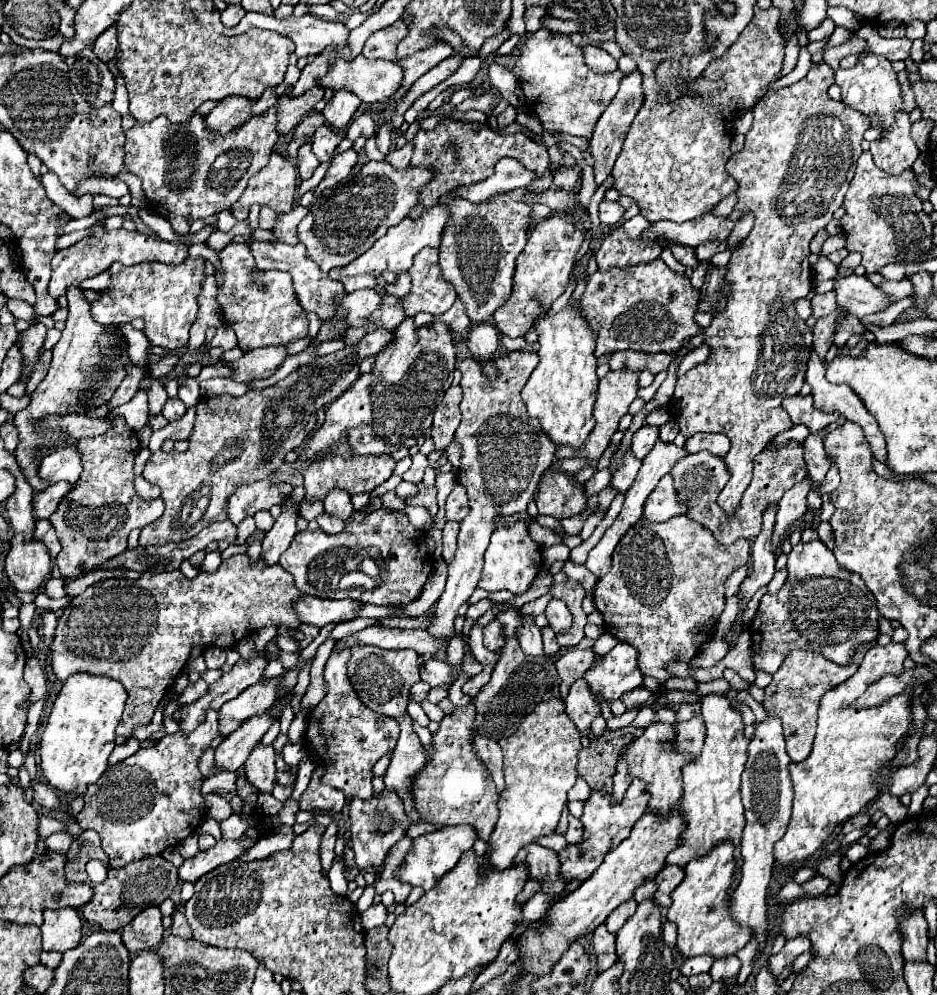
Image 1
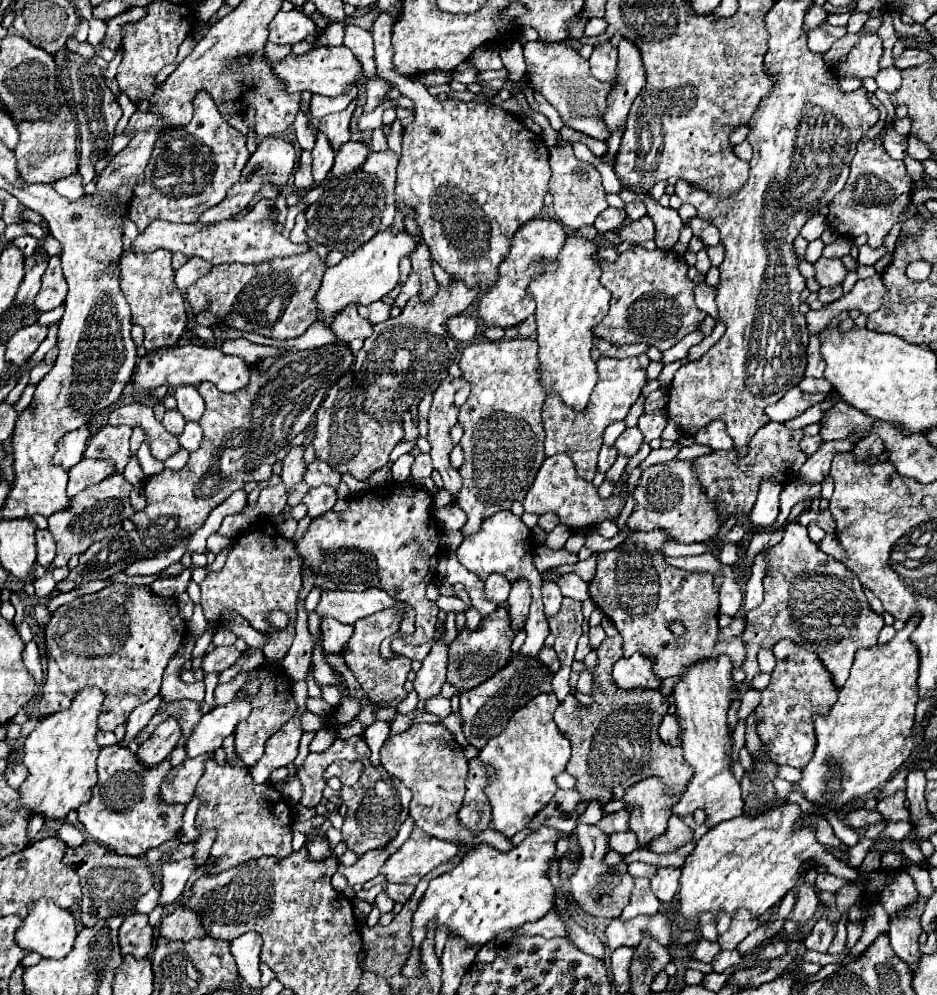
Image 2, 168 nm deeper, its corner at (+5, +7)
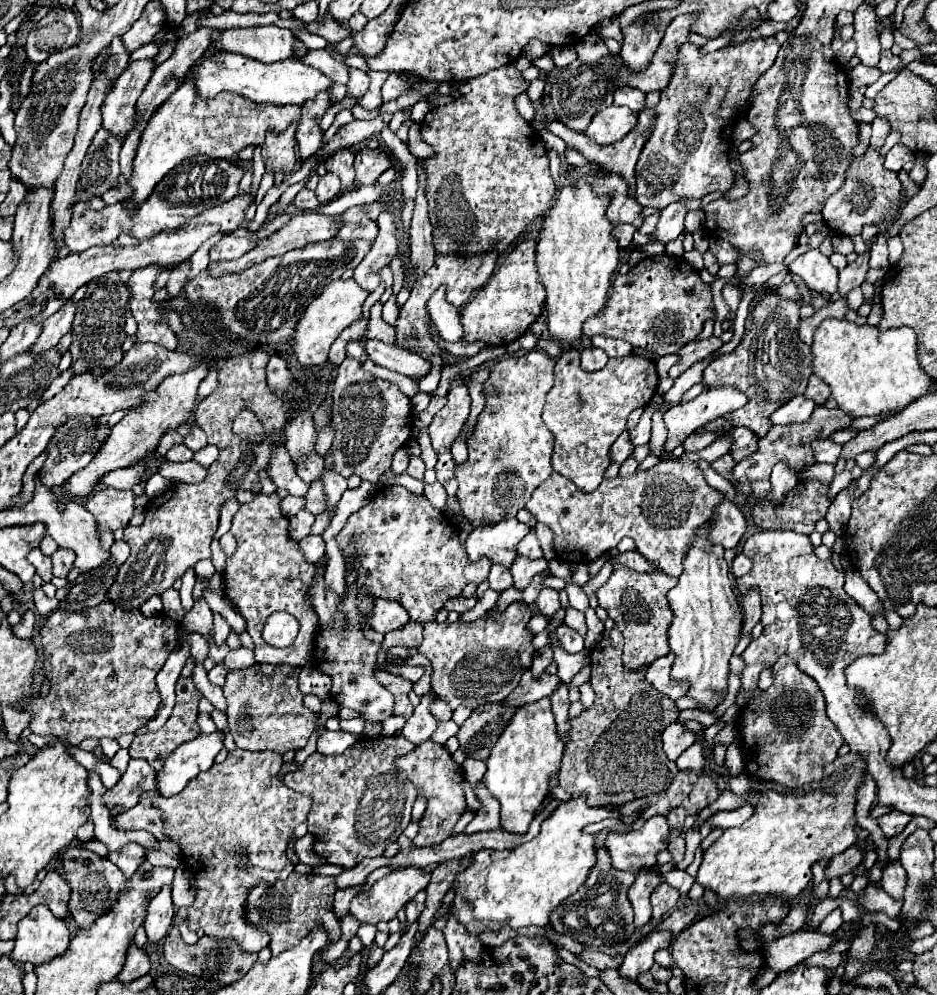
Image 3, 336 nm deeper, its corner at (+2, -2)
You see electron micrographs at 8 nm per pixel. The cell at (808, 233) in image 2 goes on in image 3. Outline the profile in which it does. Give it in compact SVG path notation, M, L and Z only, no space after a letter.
M808 250L790 264L790 272L798 274L810 290L834 294L838 290L838 270L820 250Z

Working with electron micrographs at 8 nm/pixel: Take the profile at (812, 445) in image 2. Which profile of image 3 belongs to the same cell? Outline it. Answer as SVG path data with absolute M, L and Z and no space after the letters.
M818 438L812 442L812 450L816 456L816 462L828 462L828 464L836 464L842 446L834 444L830 438Z

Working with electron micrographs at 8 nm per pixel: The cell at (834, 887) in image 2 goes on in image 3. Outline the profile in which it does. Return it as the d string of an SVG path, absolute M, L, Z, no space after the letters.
M868 886L866 894L858 898L860 906L872 912L882 912L888 914L892 920L902 920L902 900L890 898L882 888Z

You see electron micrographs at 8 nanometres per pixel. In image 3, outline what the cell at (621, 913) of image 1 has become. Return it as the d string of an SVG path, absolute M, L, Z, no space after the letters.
M600 848L598 862L592 868L590 878L578 888L576 894L562 900L562 906L552 910L552 918L550 918L552 930L558 934L568 934L576 942L590 948L602 948L602 946L612 946L612 944L630 940L632 934L636 932L636 926L632 920L634 918L632 906L626 898L626 892L632 886L632 882L634 882L634 876L614 870L606 848Z

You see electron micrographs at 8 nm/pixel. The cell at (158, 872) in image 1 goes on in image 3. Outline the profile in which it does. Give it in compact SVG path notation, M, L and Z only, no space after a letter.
M68 848L62 856L62 868L64 878L72 890L68 910L80 928L88 928L98 916L106 914L126 884L126 878L118 866L114 866L108 858L102 858L84 848Z

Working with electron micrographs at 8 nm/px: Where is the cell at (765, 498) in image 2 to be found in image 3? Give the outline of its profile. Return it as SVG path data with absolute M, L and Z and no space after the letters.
M778 462L774 468L772 468L772 476L770 476L770 482L772 482L772 494L774 494L774 500L780 502L800 480L800 472L792 470L786 462Z

